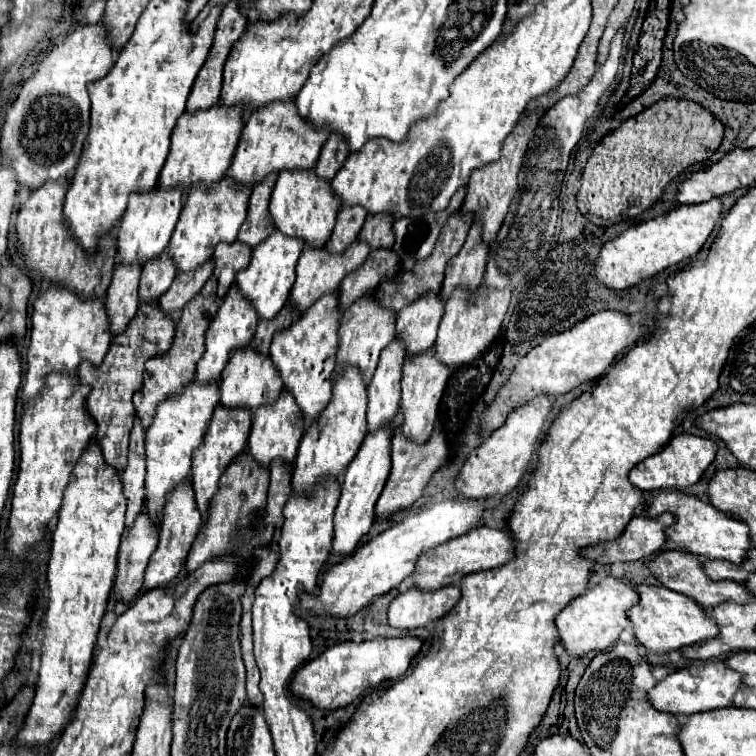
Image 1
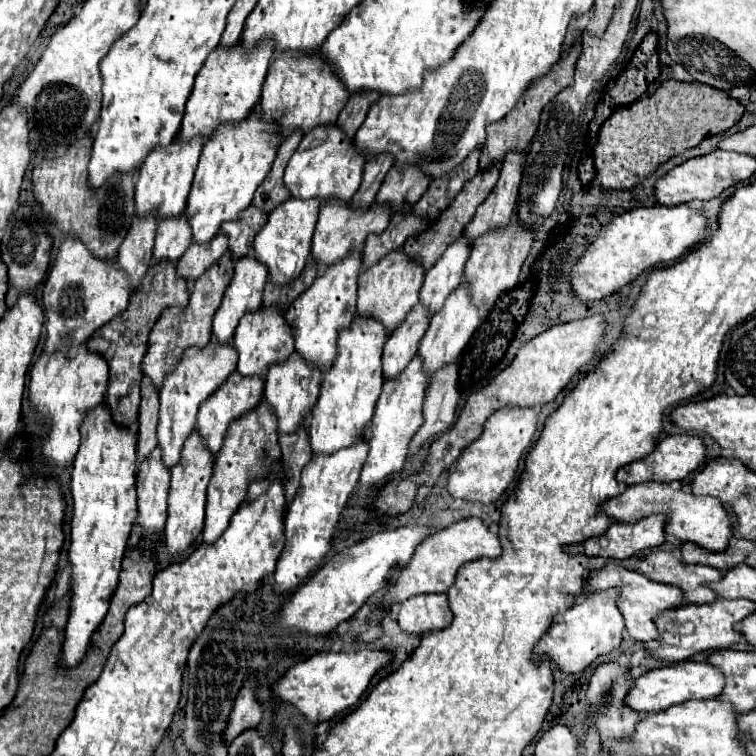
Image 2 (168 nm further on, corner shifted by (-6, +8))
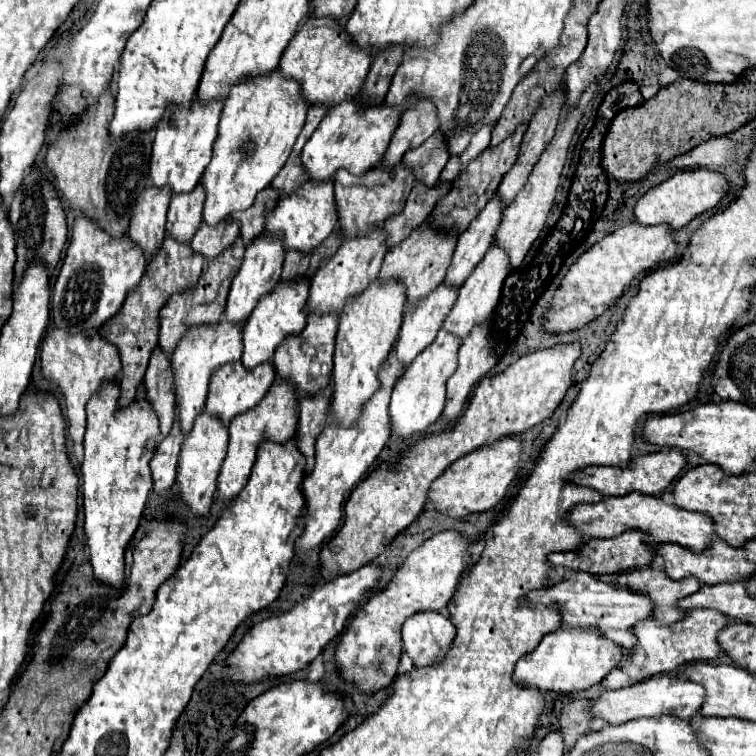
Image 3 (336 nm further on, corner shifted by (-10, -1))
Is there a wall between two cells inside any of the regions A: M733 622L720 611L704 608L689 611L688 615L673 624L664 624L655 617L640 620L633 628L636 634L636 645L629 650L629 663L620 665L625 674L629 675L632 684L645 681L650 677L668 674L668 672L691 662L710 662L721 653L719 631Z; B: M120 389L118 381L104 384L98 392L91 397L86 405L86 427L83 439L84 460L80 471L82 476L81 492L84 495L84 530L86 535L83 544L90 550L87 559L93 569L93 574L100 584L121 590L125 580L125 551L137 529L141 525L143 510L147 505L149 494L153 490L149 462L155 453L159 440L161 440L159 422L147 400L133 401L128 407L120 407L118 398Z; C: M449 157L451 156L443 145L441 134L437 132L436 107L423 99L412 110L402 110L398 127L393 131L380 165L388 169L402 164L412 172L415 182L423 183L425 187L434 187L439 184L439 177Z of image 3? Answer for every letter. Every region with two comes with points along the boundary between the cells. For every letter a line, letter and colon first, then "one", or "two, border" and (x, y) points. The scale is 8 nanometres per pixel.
A: one
B: one
C: two, border (436, 132), (421, 143), (411, 147), (402, 156), (401, 163)

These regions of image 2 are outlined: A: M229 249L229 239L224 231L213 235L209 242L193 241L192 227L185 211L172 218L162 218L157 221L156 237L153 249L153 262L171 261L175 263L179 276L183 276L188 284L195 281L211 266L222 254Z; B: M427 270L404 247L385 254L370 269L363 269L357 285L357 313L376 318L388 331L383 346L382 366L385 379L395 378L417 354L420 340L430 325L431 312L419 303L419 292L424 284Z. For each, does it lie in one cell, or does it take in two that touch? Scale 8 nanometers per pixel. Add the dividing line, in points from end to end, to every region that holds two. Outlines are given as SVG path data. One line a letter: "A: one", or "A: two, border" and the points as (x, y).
A: two, border (192, 240), (183, 252), (176, 263)
B: two, border (419, 303), (416, 303), (401, 322), (388, 333)

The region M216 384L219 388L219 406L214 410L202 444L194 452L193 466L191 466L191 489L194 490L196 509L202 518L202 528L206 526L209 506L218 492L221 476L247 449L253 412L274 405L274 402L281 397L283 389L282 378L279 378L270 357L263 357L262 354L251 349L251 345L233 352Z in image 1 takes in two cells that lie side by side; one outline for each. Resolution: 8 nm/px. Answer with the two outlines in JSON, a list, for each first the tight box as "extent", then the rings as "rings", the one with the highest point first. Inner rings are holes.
[{"extent":[216,345,283,412],"rings":[[[251,345],[233,352],[216,384],[219,388],[219,406],[227,412],[236,412],[237,409],[256,412],[257,409],[274,405],[274,402],[281,397],[283,389],[282,378],[279,378],[270,357],[263,357],[251,349]]]},{"extent":[191,406,253,528],"rings":[[[216,406],[209,426],[206,430],[202,444],[198,446],[193,455],[193,466],[191,466],[191,489],[194,490],[196,509],[202,518],[201,527],[205,528],[209,517],[209,506],[218,492],[219,481],[225,474],[229,465],[241,457],[247,449],[248,437],[251,432],[253,412],[237,409],[236,412],[227,412],[222,406]]]}]

